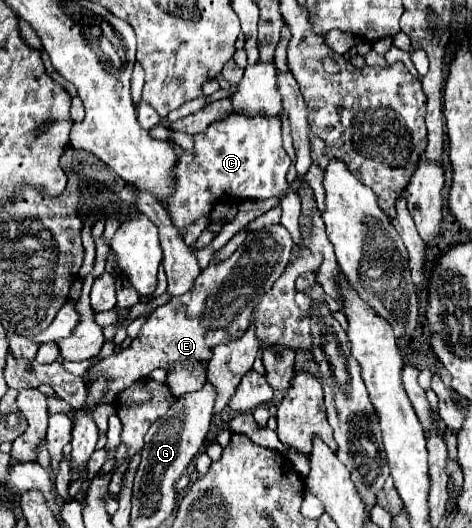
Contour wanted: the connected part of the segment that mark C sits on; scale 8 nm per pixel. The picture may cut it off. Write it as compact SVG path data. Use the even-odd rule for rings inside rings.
M231 113L227 119L213 123L205 133L195 135L195 155L185 153L177 161L177 191L167 205L175 227L189 227L199 215L211 211L211 203L219 197L235 197L235 199L269 199L285 193L287 169L291 159L283 151L281 145L281 121L279 117L245 117L239 113Z

